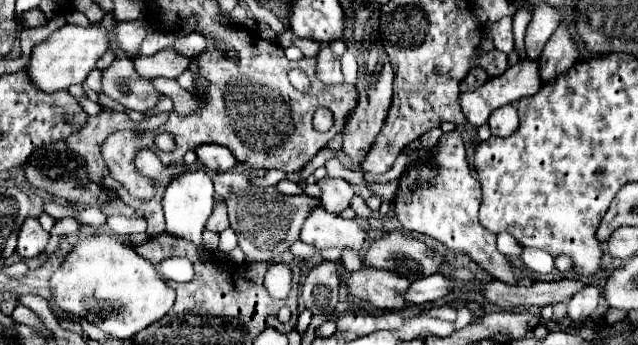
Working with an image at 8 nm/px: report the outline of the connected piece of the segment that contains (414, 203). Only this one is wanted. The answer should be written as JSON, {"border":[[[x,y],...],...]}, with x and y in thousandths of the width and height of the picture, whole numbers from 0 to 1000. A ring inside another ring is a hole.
{"border":[[[718,383],[693,388],[683,446],[677,446],[674,458],[661,452],[636,487],[636,499],[627,510],[627,551],[618,574],[621,632],[630,661],[671,678],[708,725],[730,730],[777,812],[809,823],[796,748],[777,719],[777,684],[765,672],[749,638],[752,591],[755,551],[749,539],[749,522],[737,510],[727,412]],[[671,464],[677,464],[677,481],[671,475]]]}

